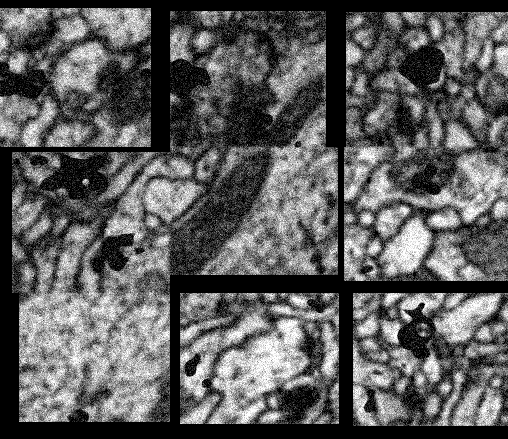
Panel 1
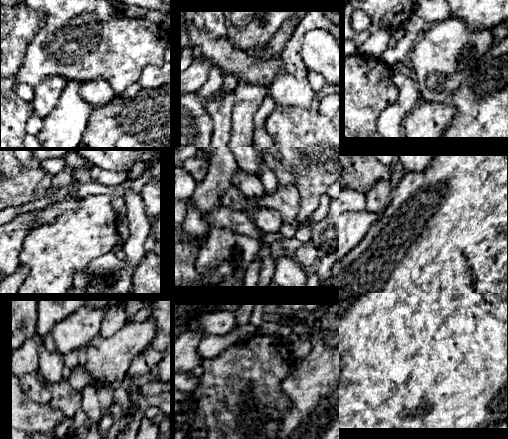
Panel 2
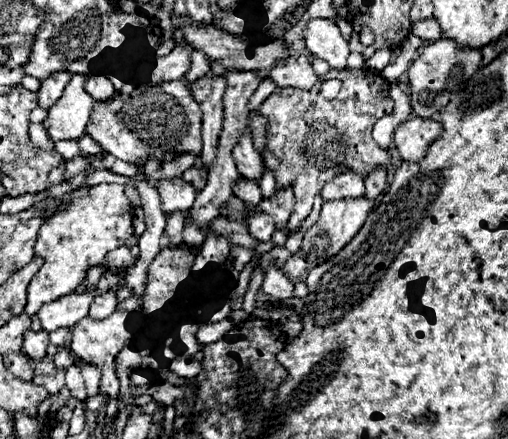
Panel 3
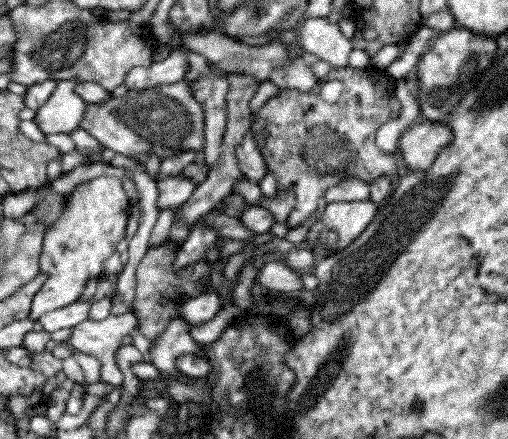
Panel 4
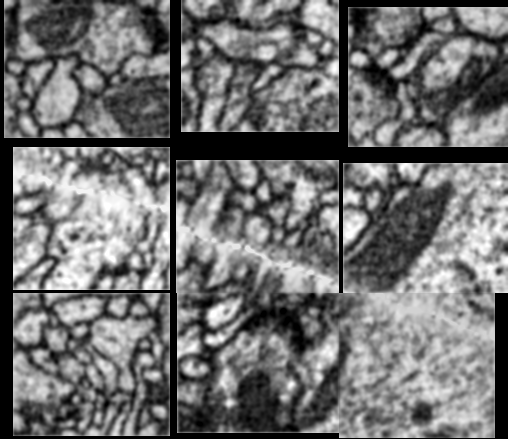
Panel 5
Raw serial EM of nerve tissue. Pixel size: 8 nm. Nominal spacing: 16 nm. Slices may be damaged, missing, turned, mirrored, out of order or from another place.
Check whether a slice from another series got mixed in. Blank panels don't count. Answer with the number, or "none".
none

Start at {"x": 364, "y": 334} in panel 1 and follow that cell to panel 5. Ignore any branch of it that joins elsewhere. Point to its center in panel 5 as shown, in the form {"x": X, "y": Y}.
{"x": 27, "y": 332}

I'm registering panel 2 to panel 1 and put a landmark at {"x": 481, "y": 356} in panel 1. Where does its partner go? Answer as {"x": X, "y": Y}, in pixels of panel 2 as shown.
{"x": 138, "y": 388}

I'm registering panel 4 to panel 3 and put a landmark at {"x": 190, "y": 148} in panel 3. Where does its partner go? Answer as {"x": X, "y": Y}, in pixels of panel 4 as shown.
{"x": 194, "y": 145}

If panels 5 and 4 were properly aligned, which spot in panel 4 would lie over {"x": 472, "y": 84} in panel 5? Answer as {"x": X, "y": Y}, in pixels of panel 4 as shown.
{"x": 472, "y": 79}

